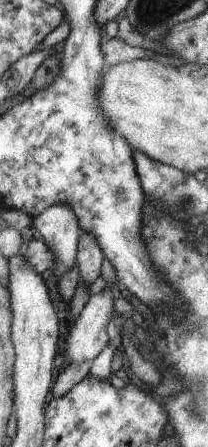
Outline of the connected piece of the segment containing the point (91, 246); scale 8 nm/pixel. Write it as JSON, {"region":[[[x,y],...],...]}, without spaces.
{"region":[[[82,232],[78,240],[76,254],[80,275],[79,283],[83,281],[90,288],[91,284],[100,276],[102,262],[105,259],[100,244],[95,240],[95,237],[88,232]]]}

